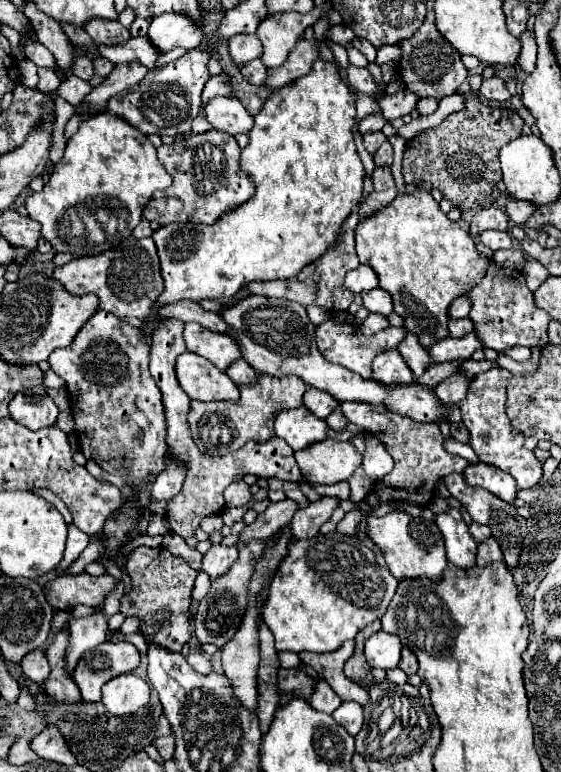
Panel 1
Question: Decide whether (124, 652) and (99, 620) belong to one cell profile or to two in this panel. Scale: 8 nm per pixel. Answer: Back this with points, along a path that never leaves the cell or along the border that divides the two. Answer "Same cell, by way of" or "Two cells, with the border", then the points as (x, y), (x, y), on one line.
Two cells, with the border (72, 677), (79, 658), (82, 658), (86, 651), (94, 649), (94, 647), (98, 647), (104, 641), (109, 640)

